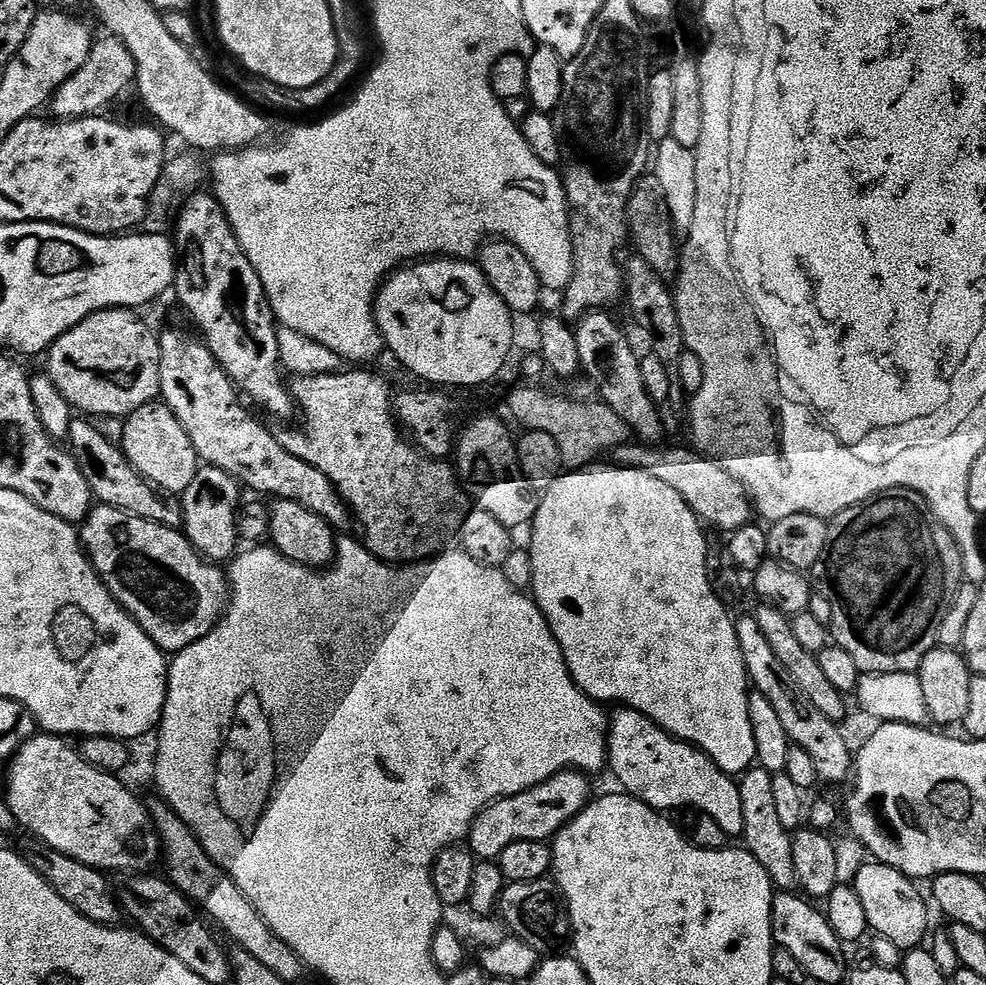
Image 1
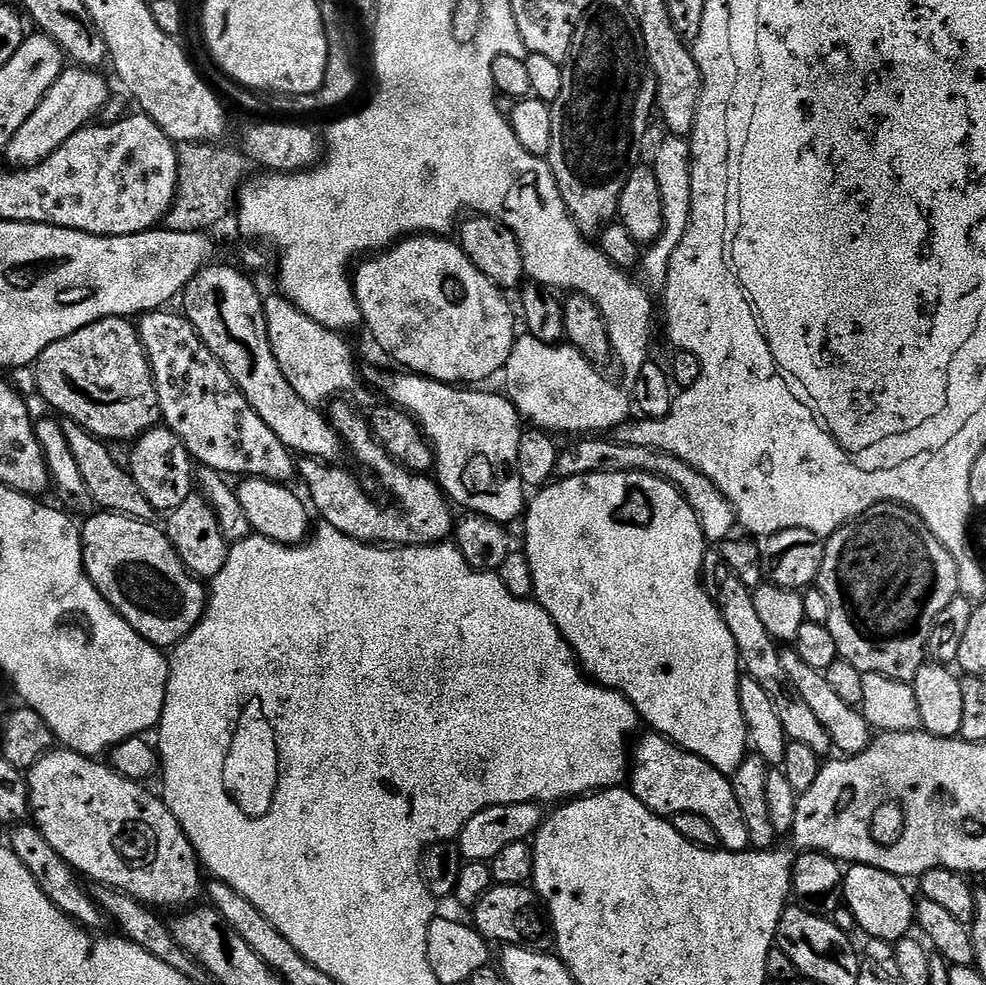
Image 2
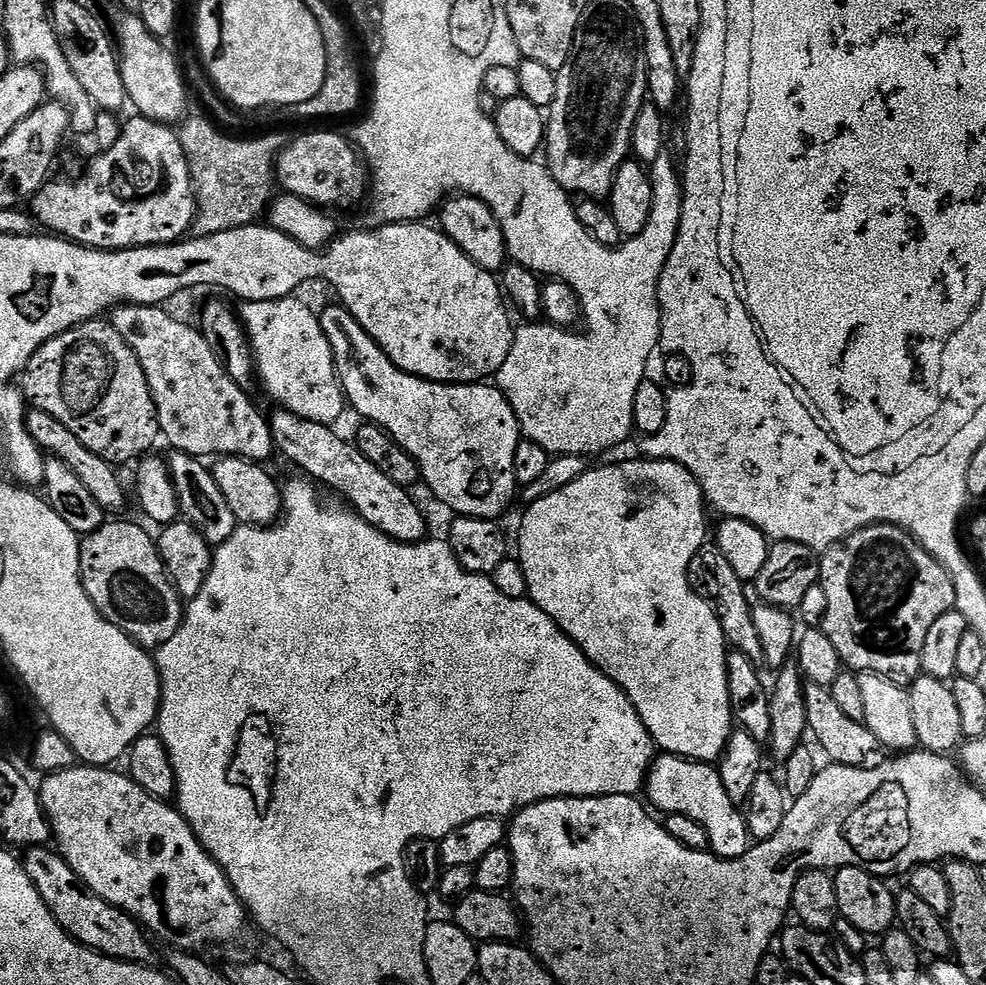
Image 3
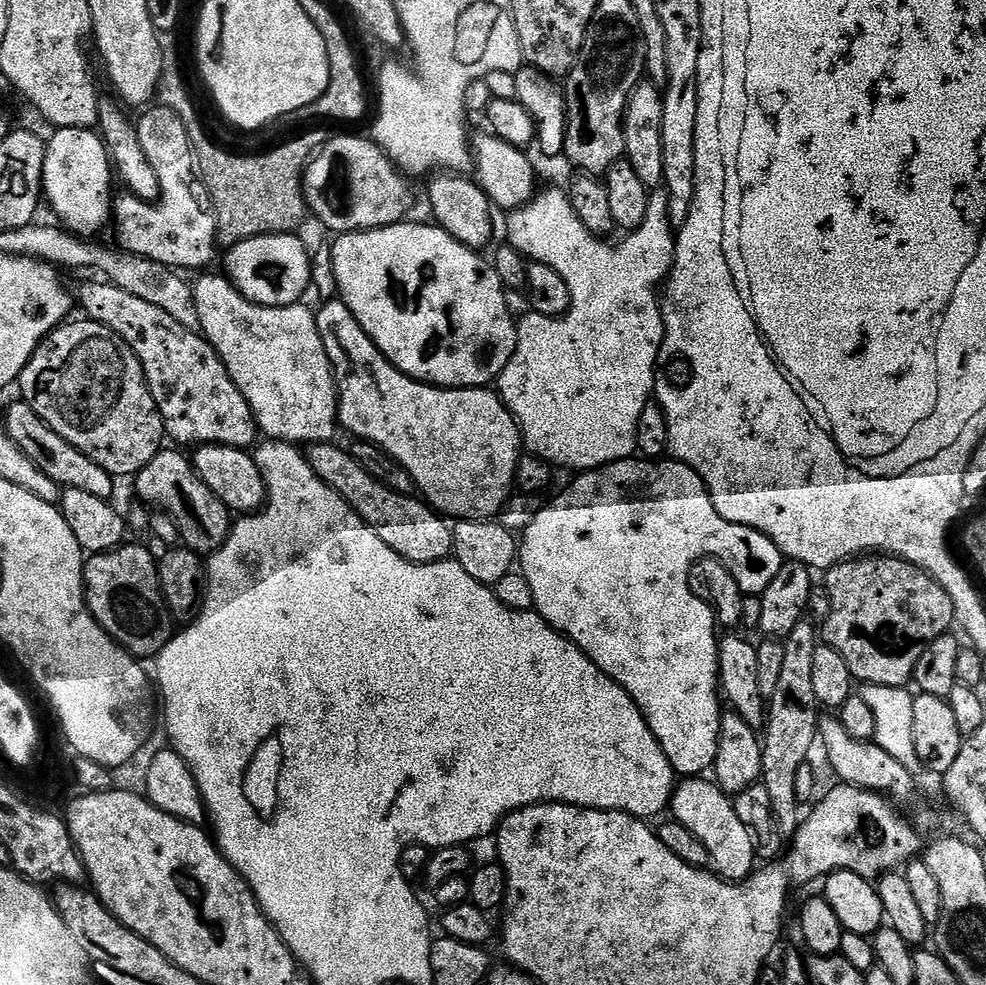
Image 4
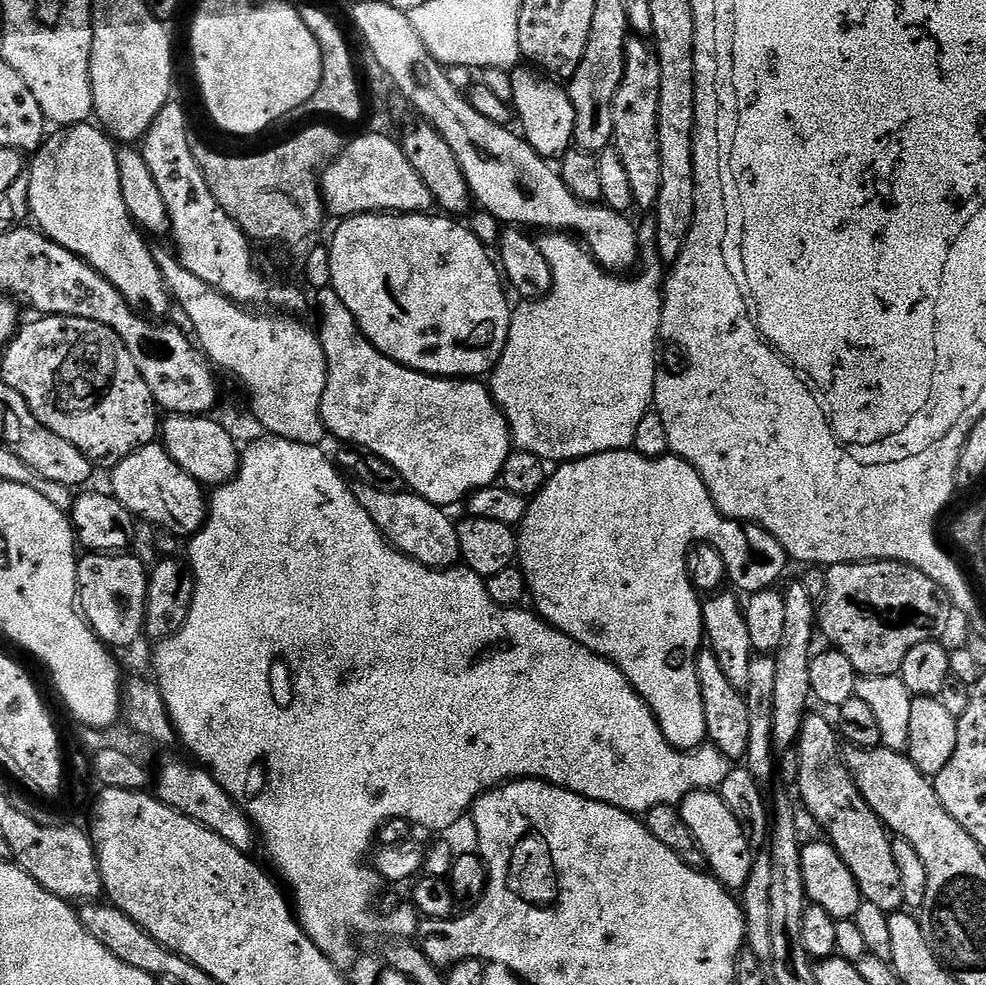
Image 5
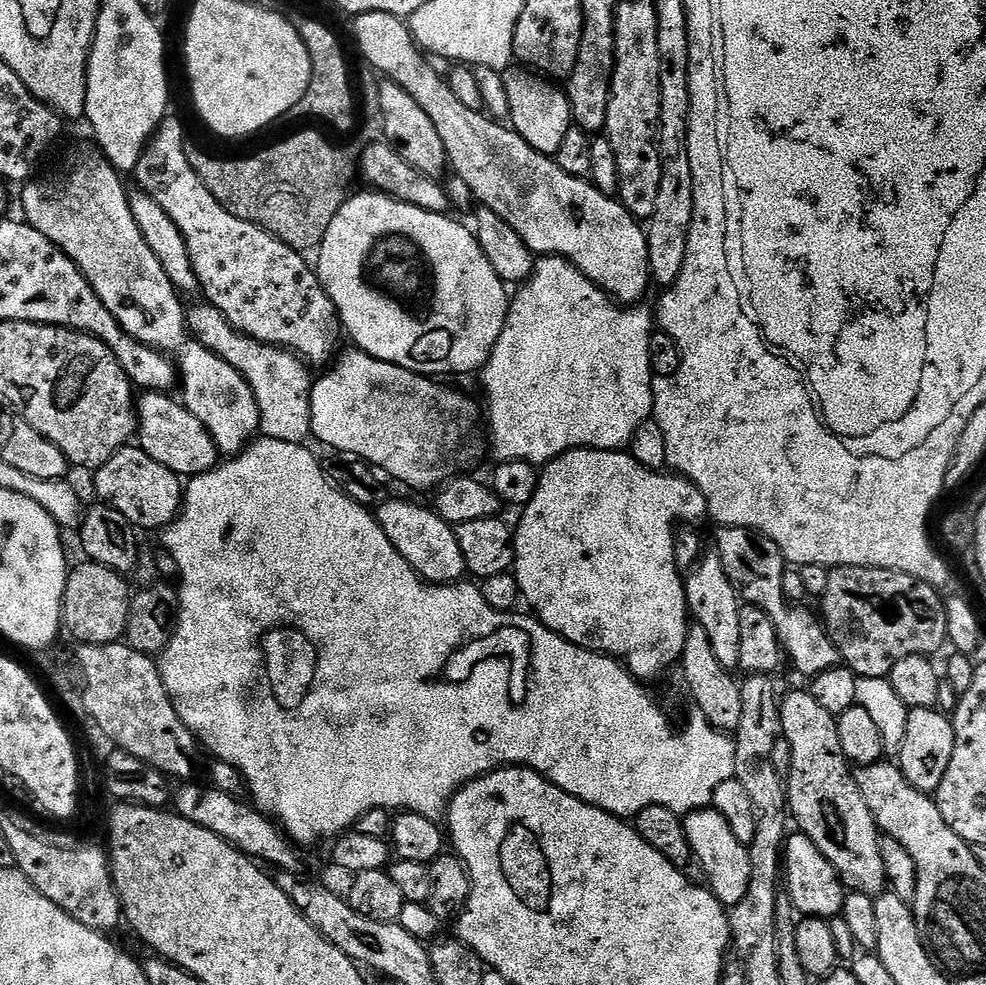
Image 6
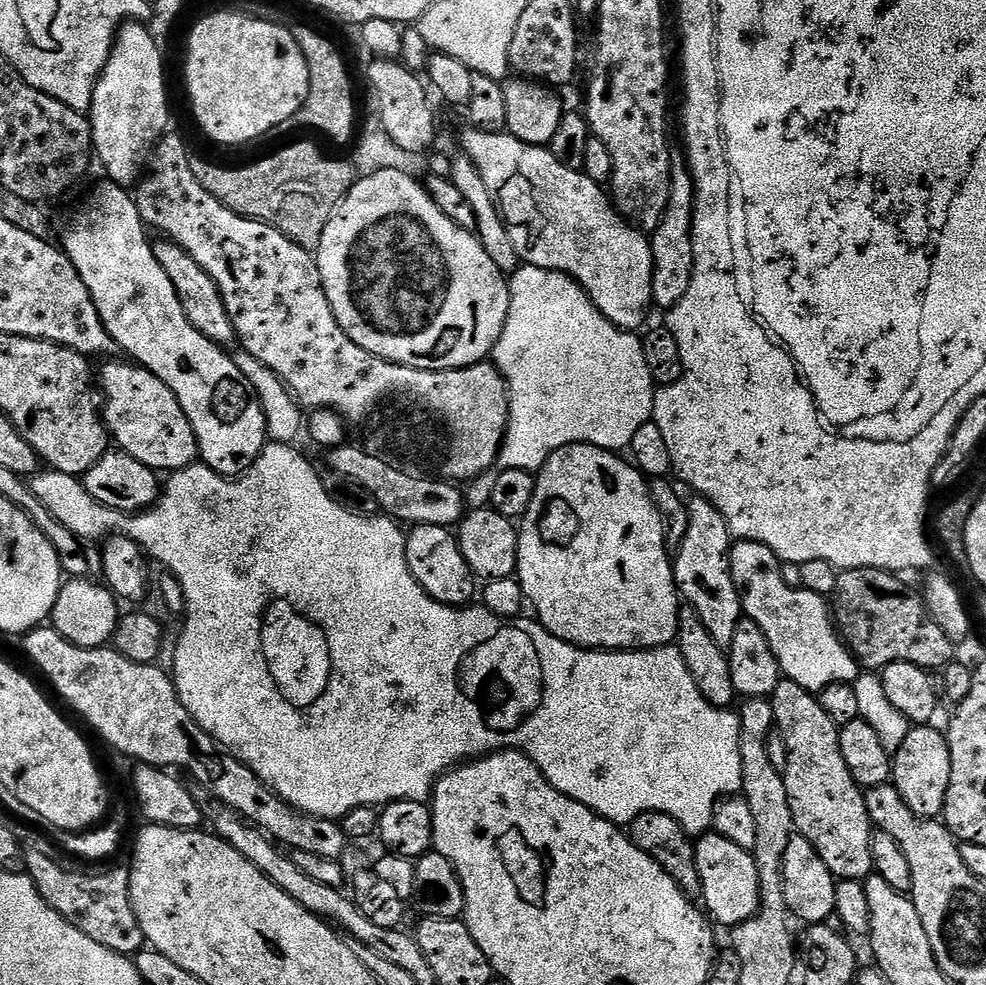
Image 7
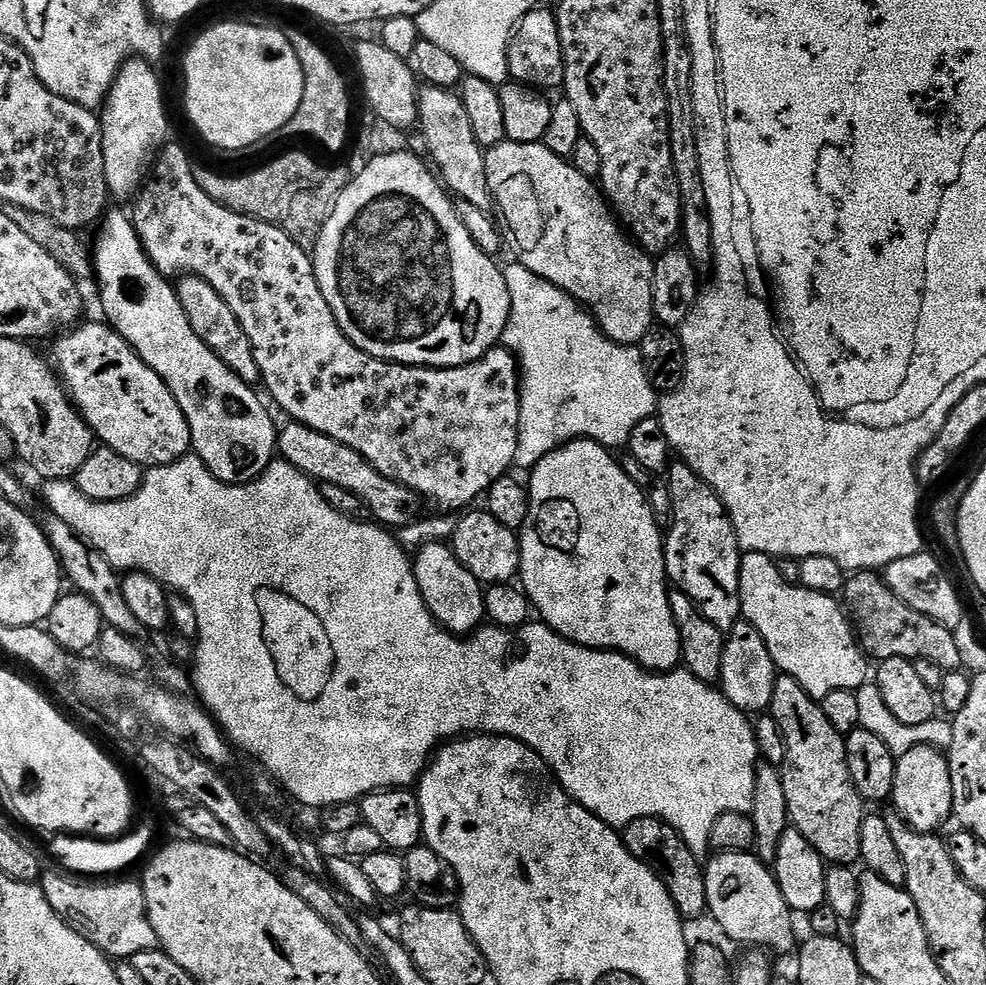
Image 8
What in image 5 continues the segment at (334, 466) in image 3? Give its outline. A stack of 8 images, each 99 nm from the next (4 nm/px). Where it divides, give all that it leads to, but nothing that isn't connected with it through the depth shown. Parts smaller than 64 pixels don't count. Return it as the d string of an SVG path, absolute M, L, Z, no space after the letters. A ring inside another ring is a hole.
M363 482L357 485L354 491L358 502L396 551L404 553L417 565L426 568L450 568L460 560L456 524L448 517L449 513L445 509L431 504L429 500L423 500L411 490L383 492L382 489L372 488Z

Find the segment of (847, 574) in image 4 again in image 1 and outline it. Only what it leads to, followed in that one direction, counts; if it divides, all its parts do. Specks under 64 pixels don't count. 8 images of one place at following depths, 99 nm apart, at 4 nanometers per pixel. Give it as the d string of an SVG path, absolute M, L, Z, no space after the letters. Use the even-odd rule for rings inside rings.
M907 490L901 491L899 494L884 494L879 498L864 500L831 517L828 526L828 545L826 550L822 550L822 558L814 569L815 587L818 589L819 595L820 592L824 595L824 600L828 603L829 610L832 611L831 639L834 641L835 647L846 650L846 654L850 654L850 658L854 658L854 662L864 674L869 672L919 673L922 658L926 658L926 654L931 648L937 647L936 631L940 625L940 617L950 598L955 596L957 590L960 589L964 579L964 560L960 557L960 547L956 545L956 539L947 532L943 524L933 519L920 497Z

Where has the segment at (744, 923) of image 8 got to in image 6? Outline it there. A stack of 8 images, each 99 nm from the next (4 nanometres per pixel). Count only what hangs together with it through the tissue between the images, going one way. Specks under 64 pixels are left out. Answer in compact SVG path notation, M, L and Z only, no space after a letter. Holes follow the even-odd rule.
M715 807L700 808L697 812L687 813L683 817L686 838L692 847L695 863L700 863L702 871L708 875L707 887L725 906L735 906L746 898L750 886L750 854L748 845L738 842L734 830L730 830L730 822L722 818Z

